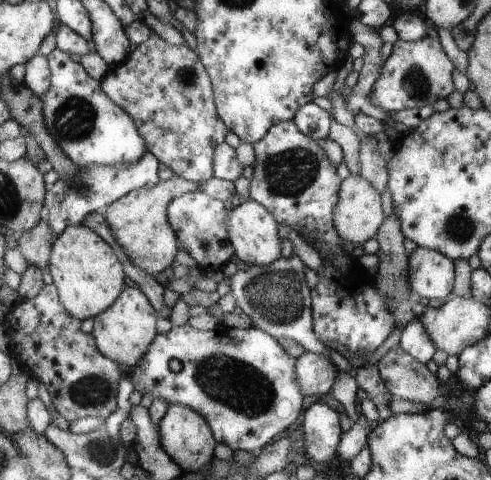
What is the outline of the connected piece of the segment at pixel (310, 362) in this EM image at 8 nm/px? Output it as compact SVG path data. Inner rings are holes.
M305 351L297 358L295 369L303 393L309 394L312 400L331 393L337 368L328 357Z

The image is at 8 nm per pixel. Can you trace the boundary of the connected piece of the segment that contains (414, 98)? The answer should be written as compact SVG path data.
M430 19L426 20L427 35L412 42L398 39L393 44L390 56L384 61L379 79L373 84L369 96L372 104L384 111L397 112L404 108L422 108L433 105L440 98L447 99L455 90L452 73L456 70L444 53L438 30Z

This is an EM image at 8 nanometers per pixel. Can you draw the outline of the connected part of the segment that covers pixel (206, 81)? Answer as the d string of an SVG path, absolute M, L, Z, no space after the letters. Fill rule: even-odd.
M154 31L146 42L139 44L119 65L110 65L106 76L101 80L102 89L122 110L135 121L138 131L144 138L147 150L166 164L176 176L188 181L203 183L214 177L214 156L218 146L228 136L230 127L220 118L215 106L214 86L207 73L207 67L196 52L187 44L171 45Z

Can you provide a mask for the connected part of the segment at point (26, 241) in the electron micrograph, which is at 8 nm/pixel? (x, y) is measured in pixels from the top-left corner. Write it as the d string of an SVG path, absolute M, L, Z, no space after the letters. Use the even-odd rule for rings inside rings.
M44 219L34 228L20 233L17 236L17 246L30 265L46 269L51 257L51 246L56 237L50 223Z

